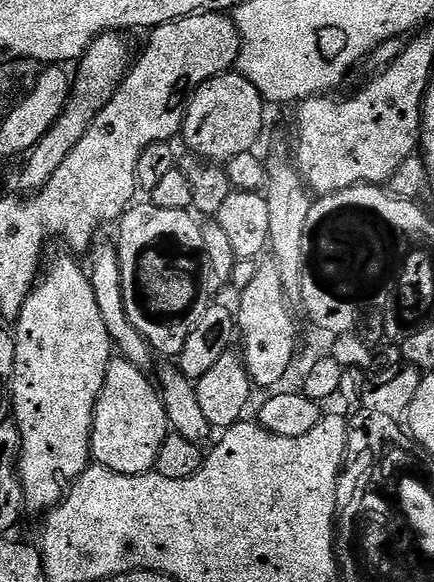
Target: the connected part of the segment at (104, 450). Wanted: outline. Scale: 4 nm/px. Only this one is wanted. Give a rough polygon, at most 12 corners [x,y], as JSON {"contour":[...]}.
{"contour":[[114,358],[92,419],[92,460],[155,469],[170,435],[157,385]]}

